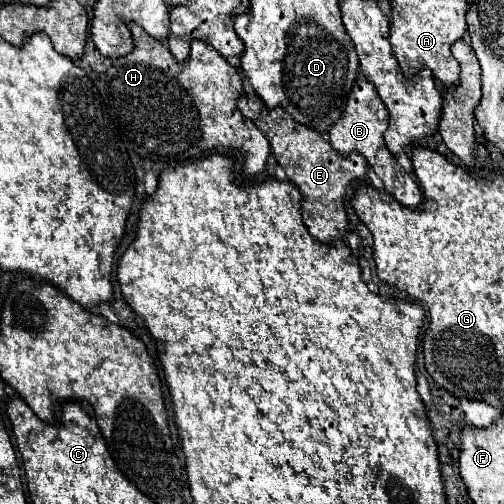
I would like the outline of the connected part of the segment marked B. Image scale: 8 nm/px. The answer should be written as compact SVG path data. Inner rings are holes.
M357 78L351 94L349 94L349 100L347 100L347 106L345 106L345 114L339 122L333 124L331 128L331 146L341 154L341 156L349 156L353 152L359 152L361 156L365 156L365 160L369 162L369 166L375 170L375 174L383 180L385 184L385 190L403 206L407 208L417 208L423 200L423 194L421 194L421 188L419 184L395 162L395 156L387 150L385 142L383 142L383 134L389 126L389 112L385 108L385 104L381 102L381 98L377 96L375 88L371 82L367 82L365 78Z

